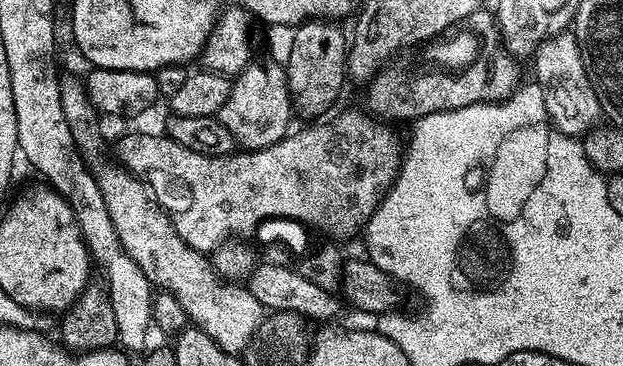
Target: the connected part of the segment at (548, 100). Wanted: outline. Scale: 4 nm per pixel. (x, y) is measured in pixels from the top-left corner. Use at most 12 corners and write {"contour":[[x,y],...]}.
{"contour":[[569,32],[535,55],[553,125],[588,135],[602,121],[581,45]]}

